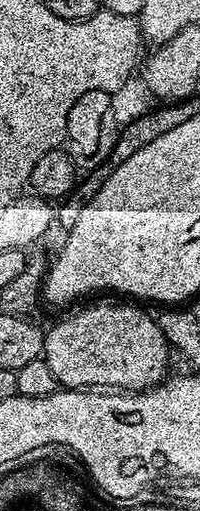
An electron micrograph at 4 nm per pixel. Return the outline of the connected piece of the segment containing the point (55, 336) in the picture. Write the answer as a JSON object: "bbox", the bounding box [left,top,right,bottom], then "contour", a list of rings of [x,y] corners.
{"bbox":[44,298,172,390],"contour":[[[98,298],[98,299],[95,299],[93,302],[83,303],[83,304],[86,304],[86,305],[83,306],[83,308],[75,307],[73,310],[70,310],[70,311],[75,310],[75,312],[70,312],[70,313],[67,314],[67,316],[60,317],[59,320],[56,321],[55,324],[51,326],[51,328],[47,327],[45,329],[46,350],[45,350],[45,353],[44,353],[44,358],[48,362],[48,366],[52,366],[52,372],[54,374],[56,374],[56,378],[58,379],[58,383],[59,383],[59,385],[61,385],[61,387],[63,389],[81,388],[83,390],[145,390],[147,388],[153,388],[155,384],[161,384],[163,380],[167,379],[168,371],[166,372],[166,367],[168,367],[169,364],[170,364],[170,354],[172,355],[172,347],[171,347],[171,344],[169,343],[169,341],[166,340],[164,334],[161,332],[161,328],[158,325],[157,319],[155,319],[155,317],[153,315],[149,316],[149,314],[146,313],[144,309],[142,309],[142,308],[145,308],[145,307],[139,306],[137,303],[122,302],[122,303],[126,303],[126,304],[117,304],[117,302],[114,301],[114,300],[117,300],[117,299],[114,299],[114,298]]]}

